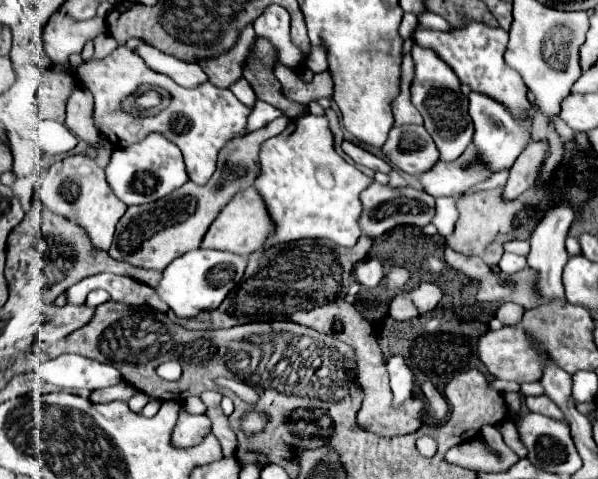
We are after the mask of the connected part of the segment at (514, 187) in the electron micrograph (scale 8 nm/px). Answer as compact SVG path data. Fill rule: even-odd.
M529 142L527 148L519 154L515 164L511 166L509 180L503 188L503 198L513 200L527 188L531 188L537 180L537 174L543 166L543 160L547 158L547 142Z

